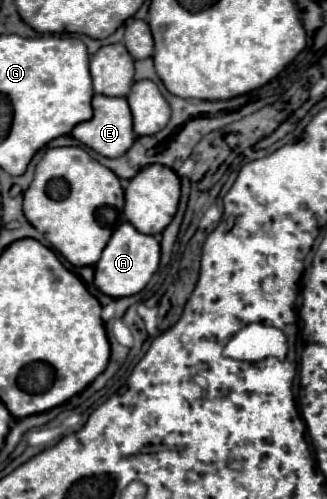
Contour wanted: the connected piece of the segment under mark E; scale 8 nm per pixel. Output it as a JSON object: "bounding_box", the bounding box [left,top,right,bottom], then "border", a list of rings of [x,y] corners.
{"bounding_box":[73,96,135,158],"border":[[[95,96],[93,98],[93,118],[87,122],[81,122],[73,128],[73,136],[89,146],[91,150],[95,150],[101,156],[107,158],[119,158],[123,156],[135,142],[135,132],[131,126],[131,110],[127,106],[125,98],[109,98],[109,96]]]}

